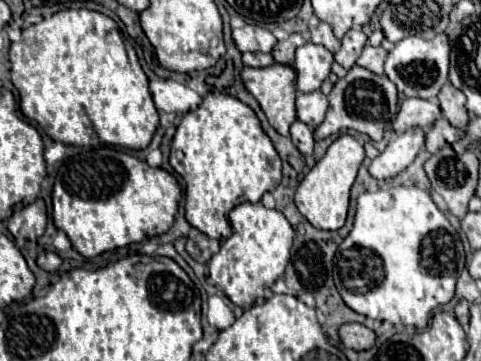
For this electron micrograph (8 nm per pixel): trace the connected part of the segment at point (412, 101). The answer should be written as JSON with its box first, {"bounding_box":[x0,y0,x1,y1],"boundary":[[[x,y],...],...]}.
{"bounding_box":[391,98,441,132],"boundary":[[[405,98],[399,102],[399,112],[391,126],[395,132],[405,132],[415,126],[429,130],[433,128],[439,116],[441,116],[441,108],[437,102],[429,102],[421,98]]]}

